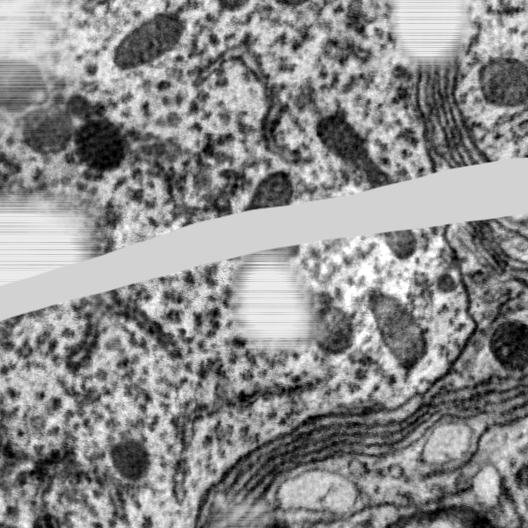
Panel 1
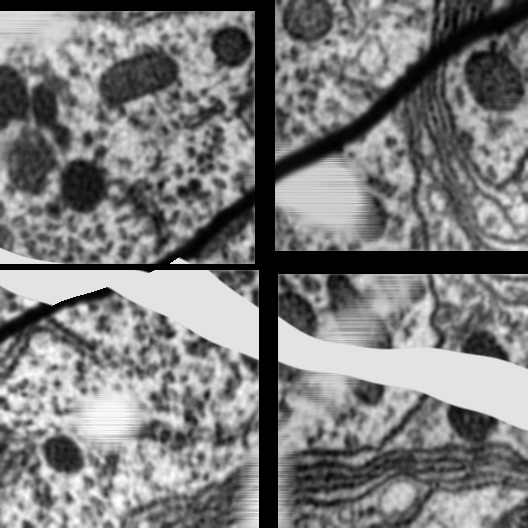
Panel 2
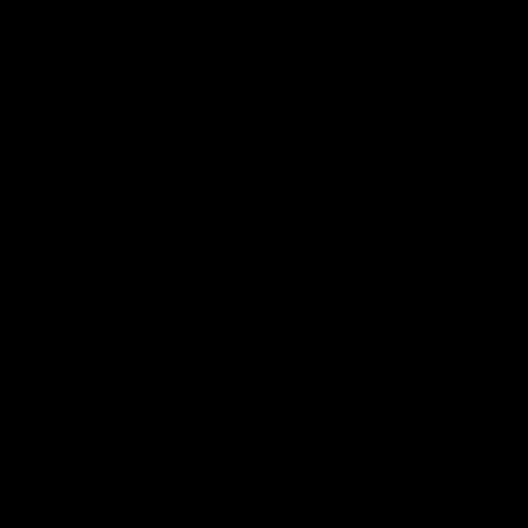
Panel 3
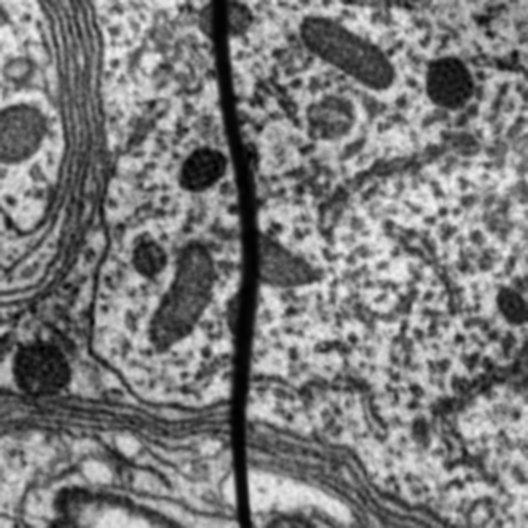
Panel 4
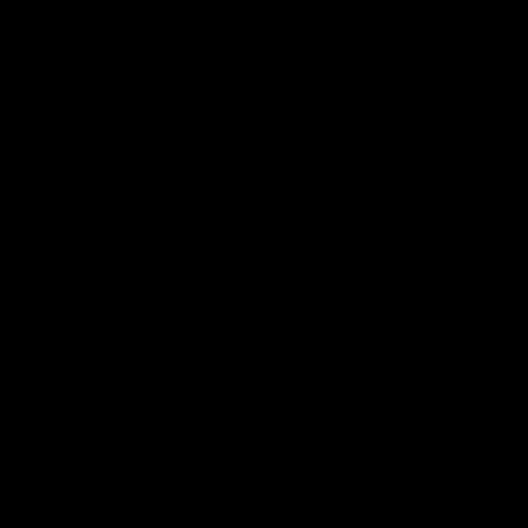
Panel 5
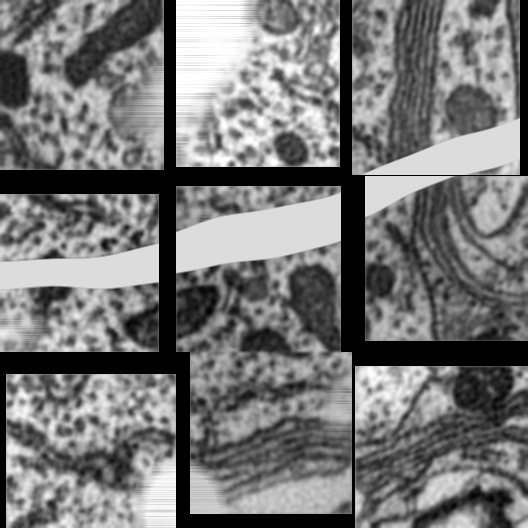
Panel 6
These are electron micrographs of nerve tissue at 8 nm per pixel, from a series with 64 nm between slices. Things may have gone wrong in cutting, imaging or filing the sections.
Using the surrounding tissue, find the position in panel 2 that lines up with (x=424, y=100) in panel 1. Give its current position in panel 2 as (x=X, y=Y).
(x=412, y=103)

